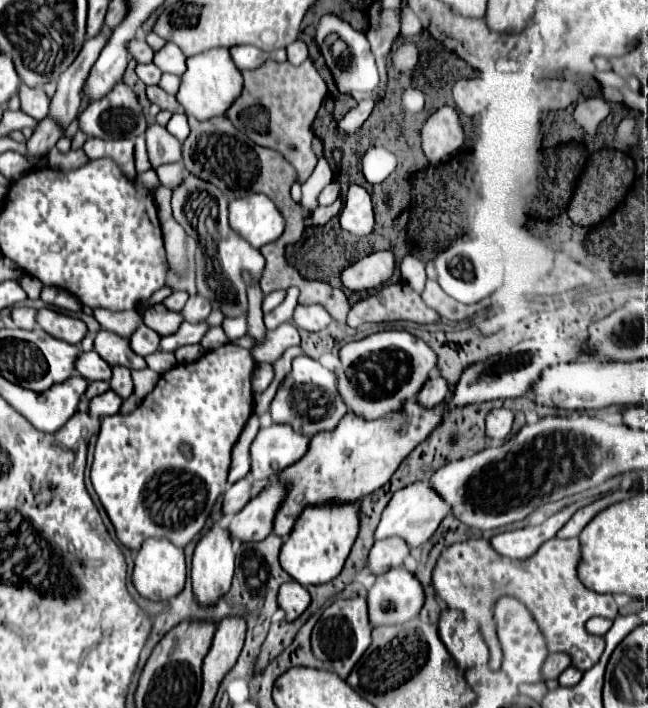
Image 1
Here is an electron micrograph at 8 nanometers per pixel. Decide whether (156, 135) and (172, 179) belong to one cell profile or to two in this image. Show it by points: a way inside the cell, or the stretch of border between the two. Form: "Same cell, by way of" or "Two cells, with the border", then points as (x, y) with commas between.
Two cells, with the border (155, 169), (157, 169), (161, 165), (165, 165), (168, 163), (178, 163), (182, 161)

